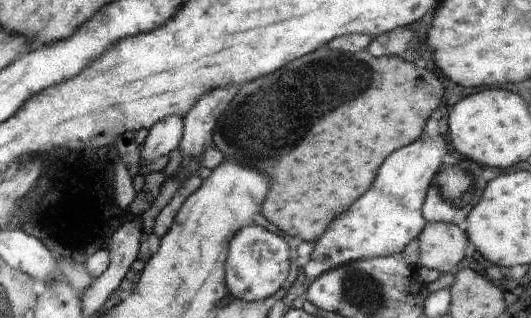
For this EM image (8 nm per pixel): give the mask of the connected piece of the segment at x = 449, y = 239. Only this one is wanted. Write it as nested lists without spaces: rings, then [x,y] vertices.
[[[432,222],[417,236],[421,268],[438,270],[442,274],[454,272],[464,259],[464,250],[468,246],[463,226],[448,222]]]

